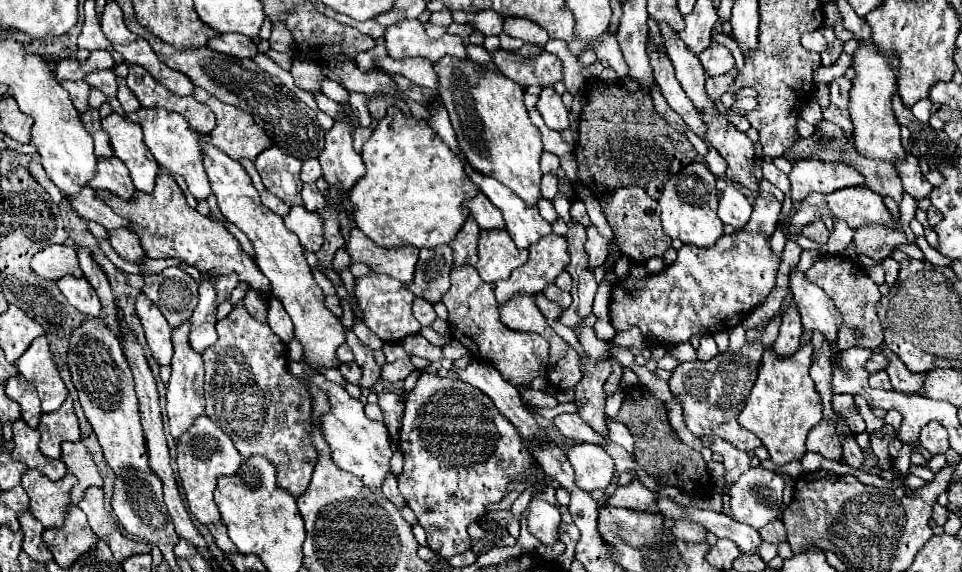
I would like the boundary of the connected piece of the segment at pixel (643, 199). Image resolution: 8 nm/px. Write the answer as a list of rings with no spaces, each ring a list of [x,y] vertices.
[[[638,185],[616,189],[608,201],[608,207],[604,209],[604,215],[616,233],[620,251],[638,263],[656,255],[664,255],[664,251],[670,247],[670,237],[664,233],[660,223],[658,201],[648,197],[648,193]]]

